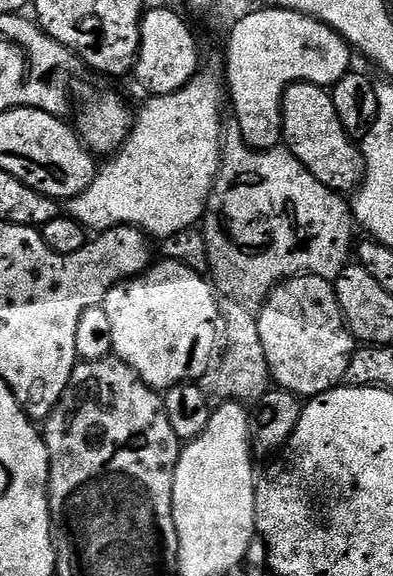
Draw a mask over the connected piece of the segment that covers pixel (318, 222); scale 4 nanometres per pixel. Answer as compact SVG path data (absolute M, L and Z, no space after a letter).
M229 120L226 121L223 126L221 166L217 169L217 176L213 180L213 190L207 195L205 204L205 217L203 219L205 238L201 234L196 234L198 232L196 229L190 228L175 236L164 239L164 241L160 243L161 250L165 253L162 255L164 255L166 259L174 262L182 262L185 266L190 266L197 274L202 276L208 275L218 295L246 304L260 304L264 302L265 299L269 297L270 292L273 291L280 282L285 282L289 278L296 278L299 274L314 274L320 278L336 280L336 278L345 271L345 267L351 258L351 251L355 246L355 237L353 238L355 219L353 212L350 203L346 201L346 199L344 202L341 198L344 197L342 197L338 191L319 184L319 180L315 180L315 176L311 176L309 169L306 168L289 149L274 148L272 150L252 150L251 147L241 139L241 130L237 127L236 121Z

